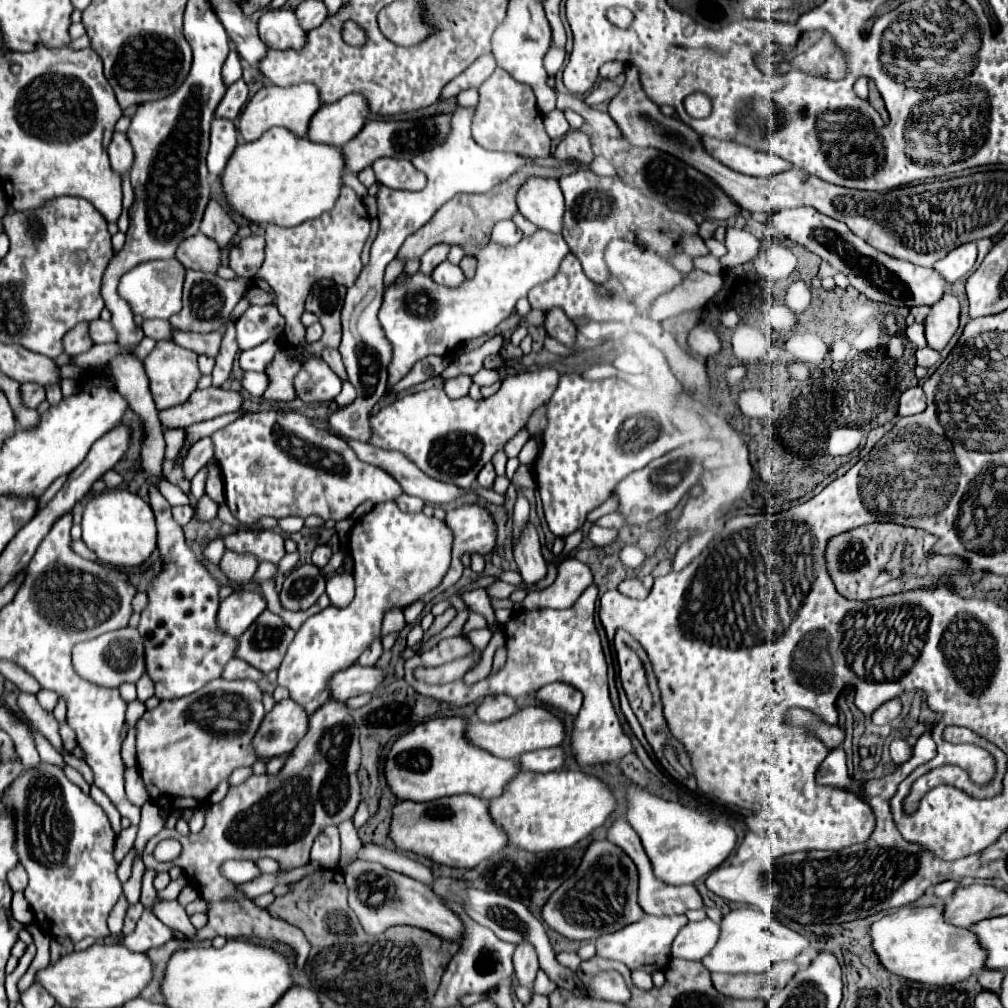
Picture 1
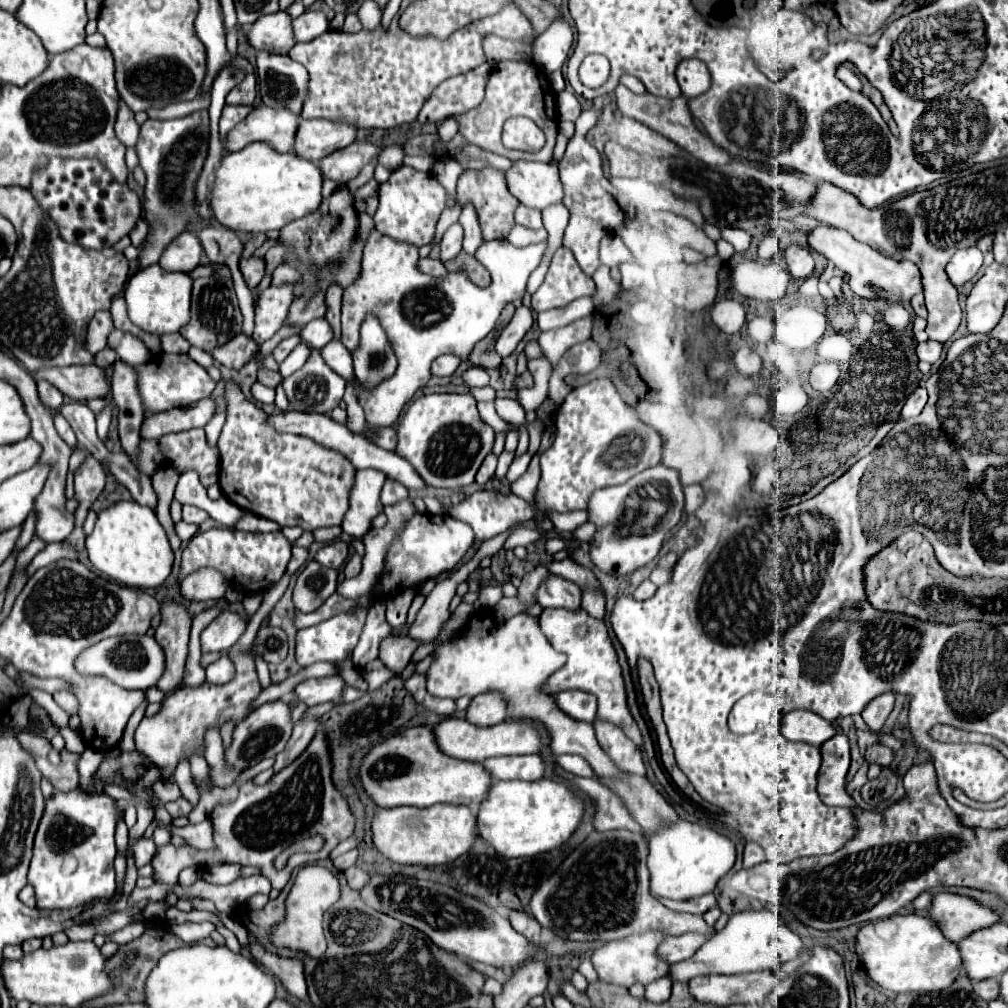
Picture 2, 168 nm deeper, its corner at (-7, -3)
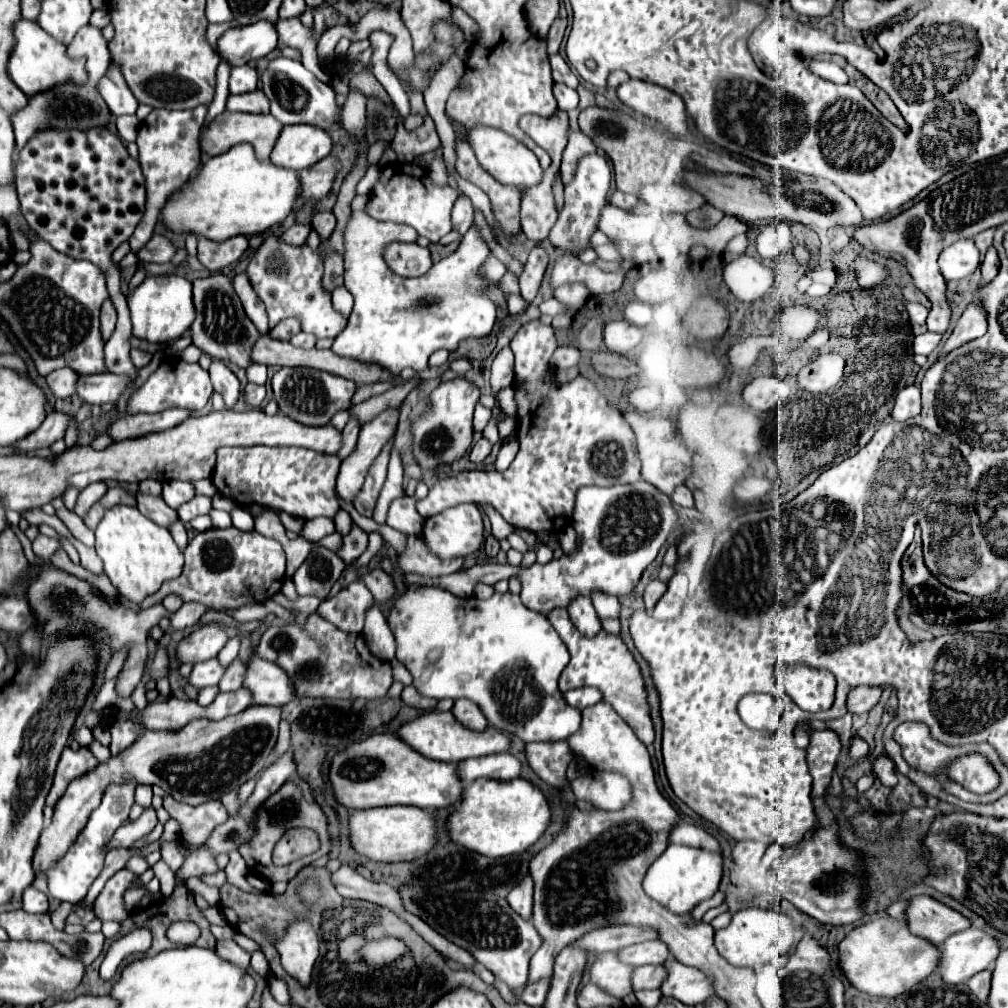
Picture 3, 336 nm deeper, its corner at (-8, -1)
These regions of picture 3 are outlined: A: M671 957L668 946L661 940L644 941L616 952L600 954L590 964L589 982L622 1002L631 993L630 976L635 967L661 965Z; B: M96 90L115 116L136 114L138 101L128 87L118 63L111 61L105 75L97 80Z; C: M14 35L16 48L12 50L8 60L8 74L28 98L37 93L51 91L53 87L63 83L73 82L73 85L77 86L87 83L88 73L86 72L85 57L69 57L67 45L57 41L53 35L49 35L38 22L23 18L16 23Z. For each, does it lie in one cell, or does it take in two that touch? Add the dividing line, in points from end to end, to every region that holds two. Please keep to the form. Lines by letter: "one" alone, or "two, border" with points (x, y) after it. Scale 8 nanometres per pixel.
A: two, border (615, 952), (614, 955), (621, 962), (634, 967)
B: one
C: one

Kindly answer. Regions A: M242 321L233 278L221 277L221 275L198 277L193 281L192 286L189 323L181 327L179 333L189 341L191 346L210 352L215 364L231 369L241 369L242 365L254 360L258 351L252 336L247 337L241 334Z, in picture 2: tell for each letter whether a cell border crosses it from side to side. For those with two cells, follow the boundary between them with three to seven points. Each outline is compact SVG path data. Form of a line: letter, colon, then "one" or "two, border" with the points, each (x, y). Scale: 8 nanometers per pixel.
A: two, border (240, 334), (238, 333), (223, 343), (218, 344), (210, 351)

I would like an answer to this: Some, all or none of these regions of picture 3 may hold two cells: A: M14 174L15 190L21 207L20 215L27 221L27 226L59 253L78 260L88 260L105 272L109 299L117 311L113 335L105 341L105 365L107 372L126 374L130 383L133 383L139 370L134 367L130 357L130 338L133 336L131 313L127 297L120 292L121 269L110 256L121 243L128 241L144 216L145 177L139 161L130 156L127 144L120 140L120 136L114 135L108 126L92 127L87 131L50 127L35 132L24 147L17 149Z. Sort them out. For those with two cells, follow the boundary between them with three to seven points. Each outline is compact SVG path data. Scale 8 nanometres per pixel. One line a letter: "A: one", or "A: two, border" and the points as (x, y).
A: one

